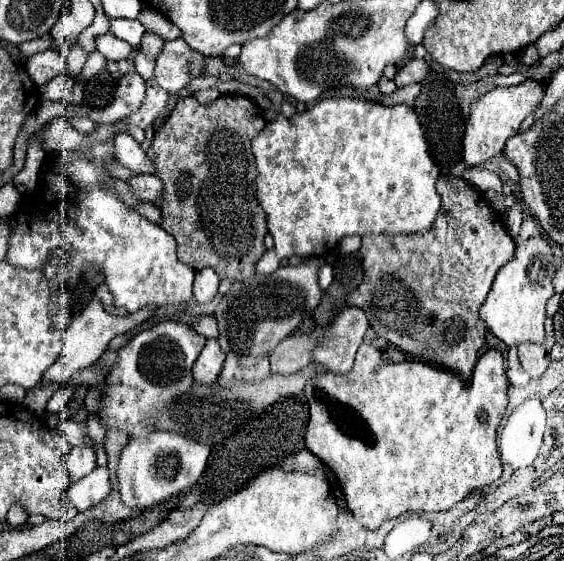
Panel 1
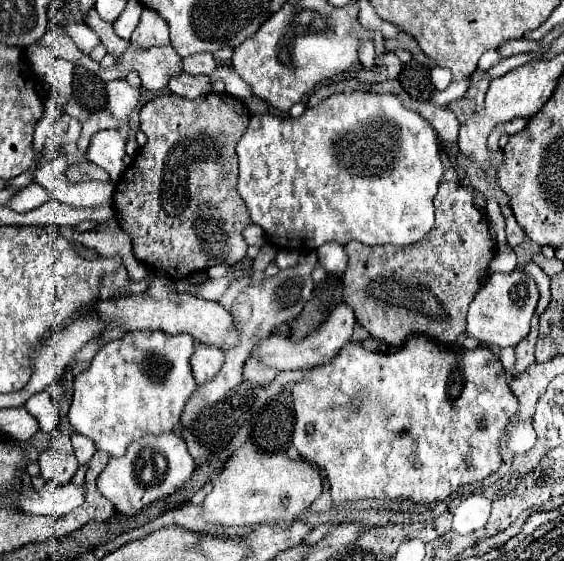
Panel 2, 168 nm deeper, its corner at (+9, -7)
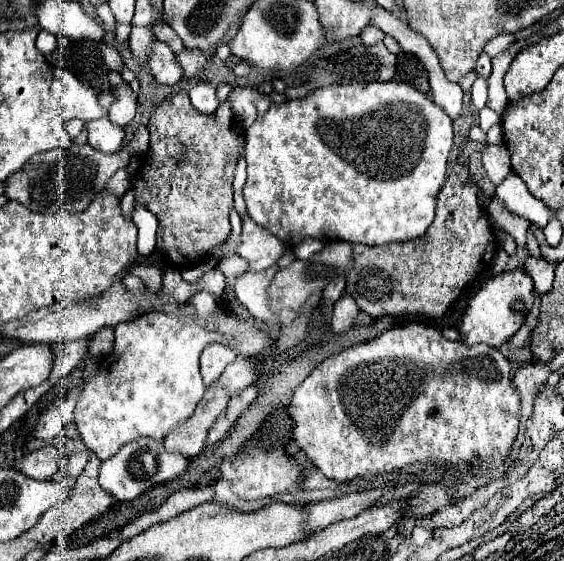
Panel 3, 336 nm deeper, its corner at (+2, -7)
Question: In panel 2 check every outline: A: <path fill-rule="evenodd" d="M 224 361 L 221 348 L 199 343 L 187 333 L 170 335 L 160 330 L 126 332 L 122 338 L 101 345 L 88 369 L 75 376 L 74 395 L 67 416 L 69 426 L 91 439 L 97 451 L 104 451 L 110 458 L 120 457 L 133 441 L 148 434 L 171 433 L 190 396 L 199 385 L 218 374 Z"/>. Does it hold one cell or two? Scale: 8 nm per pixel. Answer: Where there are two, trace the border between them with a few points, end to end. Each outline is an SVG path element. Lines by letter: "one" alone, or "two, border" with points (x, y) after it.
A: two, border (196, 341), (194, 350), (190, 355), (190, 365), (193, 379), (198, 385)

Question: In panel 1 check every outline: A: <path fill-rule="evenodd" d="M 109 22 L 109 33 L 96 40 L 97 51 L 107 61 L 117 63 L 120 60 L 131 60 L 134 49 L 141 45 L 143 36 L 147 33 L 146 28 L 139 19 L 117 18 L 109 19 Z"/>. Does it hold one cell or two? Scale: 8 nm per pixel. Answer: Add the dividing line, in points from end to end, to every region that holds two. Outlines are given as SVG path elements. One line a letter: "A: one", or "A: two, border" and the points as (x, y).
A: two, border (109, 33), (124, 40), (133, 49)

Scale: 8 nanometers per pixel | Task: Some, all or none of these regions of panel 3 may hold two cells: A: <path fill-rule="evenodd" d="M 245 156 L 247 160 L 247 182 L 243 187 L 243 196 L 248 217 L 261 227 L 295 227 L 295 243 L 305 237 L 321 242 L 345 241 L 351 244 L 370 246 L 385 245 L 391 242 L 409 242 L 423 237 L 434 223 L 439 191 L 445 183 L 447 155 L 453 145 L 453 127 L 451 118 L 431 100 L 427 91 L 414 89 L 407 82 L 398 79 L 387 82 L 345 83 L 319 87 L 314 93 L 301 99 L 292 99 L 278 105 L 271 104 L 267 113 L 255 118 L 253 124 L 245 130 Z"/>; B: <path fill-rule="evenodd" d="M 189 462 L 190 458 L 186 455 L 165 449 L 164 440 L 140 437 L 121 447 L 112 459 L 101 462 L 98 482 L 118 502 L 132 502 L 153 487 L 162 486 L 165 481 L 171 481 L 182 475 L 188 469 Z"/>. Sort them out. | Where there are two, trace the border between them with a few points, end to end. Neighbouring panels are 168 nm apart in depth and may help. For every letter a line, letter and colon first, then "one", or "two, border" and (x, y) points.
A: one
B: one

